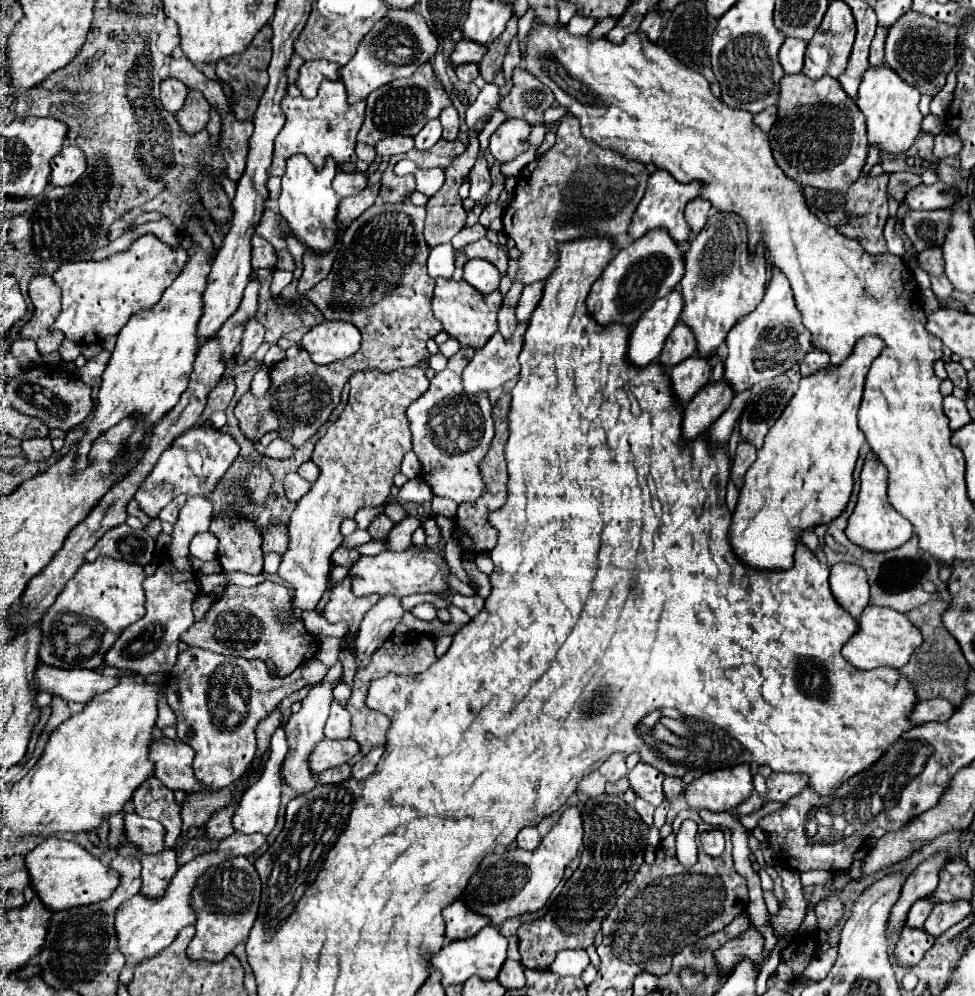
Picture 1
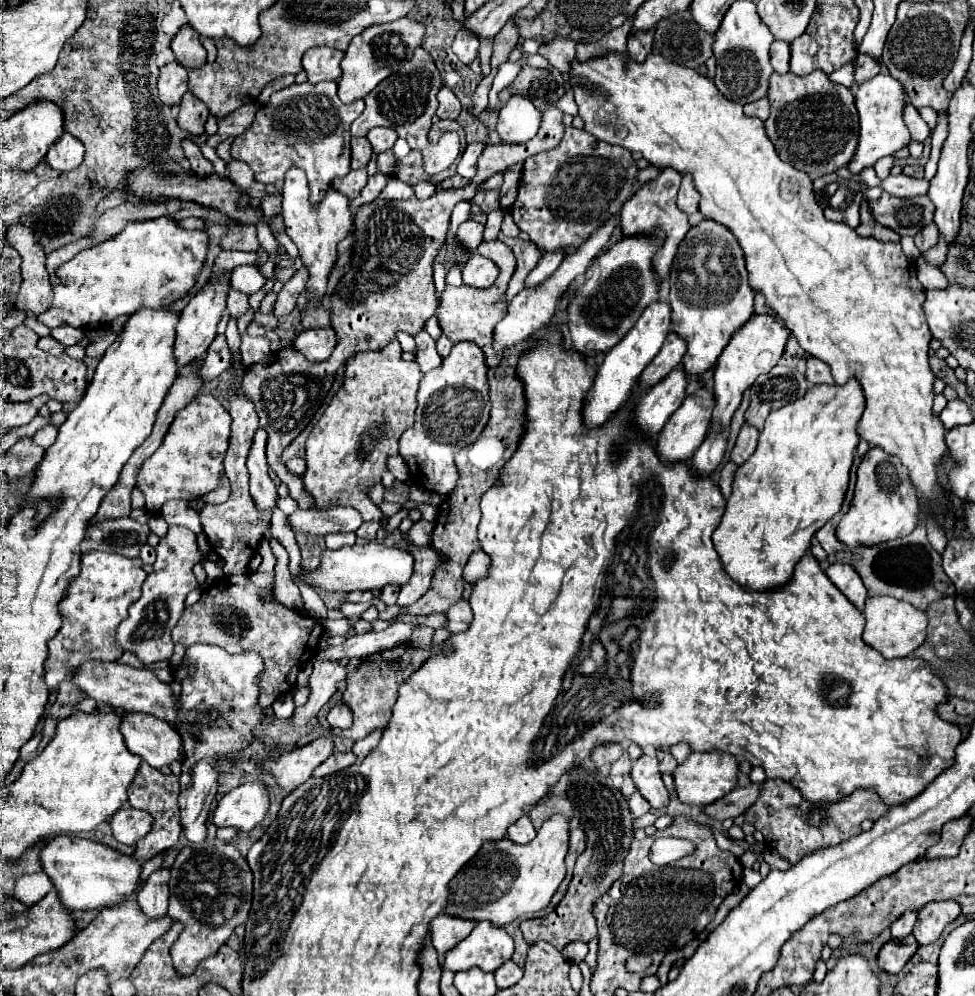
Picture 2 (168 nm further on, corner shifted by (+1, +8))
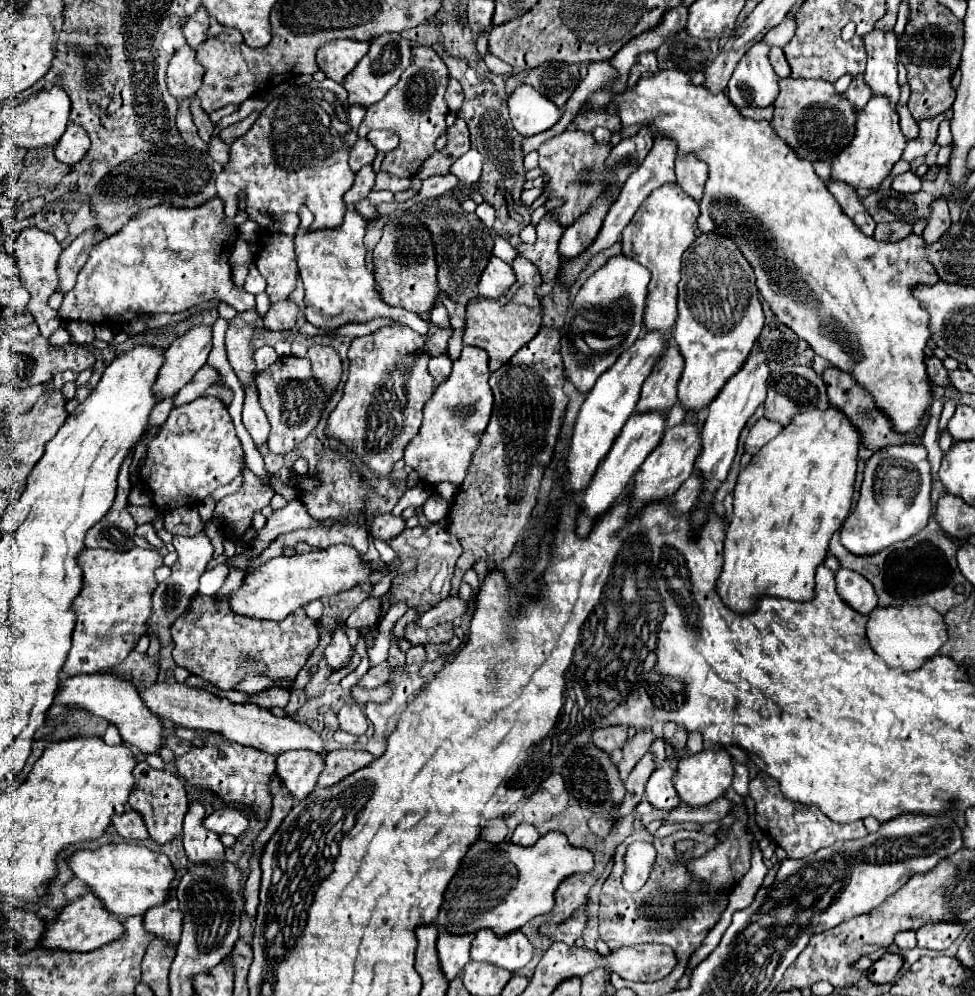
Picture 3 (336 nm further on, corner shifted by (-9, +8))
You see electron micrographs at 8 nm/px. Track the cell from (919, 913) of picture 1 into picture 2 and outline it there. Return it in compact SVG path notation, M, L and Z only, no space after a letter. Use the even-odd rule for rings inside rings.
M907 910L905 914L901 914L901 916L891 924L891 934L893 934L893 938L905 938L907 934L911 934L915 920L917 920L917 910Z

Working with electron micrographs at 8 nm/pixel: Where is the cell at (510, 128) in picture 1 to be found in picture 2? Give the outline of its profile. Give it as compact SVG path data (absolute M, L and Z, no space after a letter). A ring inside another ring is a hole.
M513 96L503 104L497 120L497 134L505 144L523 144L537 134L541 112L525 96Z

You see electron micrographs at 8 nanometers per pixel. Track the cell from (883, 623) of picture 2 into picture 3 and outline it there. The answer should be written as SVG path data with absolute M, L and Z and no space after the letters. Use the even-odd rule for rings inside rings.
M889 606L875 608L869 614L867 638L875 654L889 666L901 670L921 668L947 642L947 626L943 616L931 606Z

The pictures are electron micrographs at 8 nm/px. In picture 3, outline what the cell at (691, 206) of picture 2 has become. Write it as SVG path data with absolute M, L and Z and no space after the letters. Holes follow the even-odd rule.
M695 154L679 156L675 160L675 176L677 176L677 184L695 202L699 202L703 196L705 180L707 180L707 164L703 164L703 160L699 160Z

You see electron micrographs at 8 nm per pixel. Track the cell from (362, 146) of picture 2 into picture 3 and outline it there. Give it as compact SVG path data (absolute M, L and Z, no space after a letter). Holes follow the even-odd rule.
M359 138L349 152L349 168L353 172L357 172L359 168L371 164L375 160L375 156L377 156L377 150L371 146L371 142L365 138Z

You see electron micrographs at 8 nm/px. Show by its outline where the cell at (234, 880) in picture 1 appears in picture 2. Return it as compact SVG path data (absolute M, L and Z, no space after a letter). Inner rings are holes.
M207 836L205 842L185 846L177 854L171 866L169 890L169 916L185 926L171 948L173 966L187 976L195 972L203 958L217 954L239 924L245 924L253 896L253 874L233 844L213 842L213 836Z

